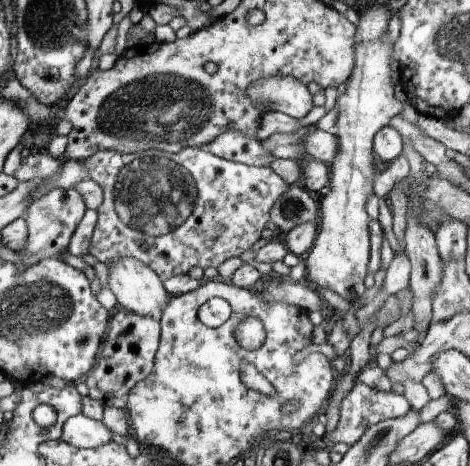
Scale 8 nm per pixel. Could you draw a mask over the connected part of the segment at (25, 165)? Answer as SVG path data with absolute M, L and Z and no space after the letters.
M34 150L32 154L23 159L20 168L13 175L19 182L48 178L56 170L60 170L63 163L63 157L56 158L46 151Z

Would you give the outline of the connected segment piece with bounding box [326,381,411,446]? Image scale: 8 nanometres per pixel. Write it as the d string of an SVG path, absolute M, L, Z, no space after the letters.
M356 381L350 392L342 398L338 424L331 434L326 434L326 440L328 440L330 446L337 442L344 442L346 446L352 446L362 438L362 435L370 426L388 419L402 418L410 410L410 404L404 395L399 395L394 391L374 390L367 384Z

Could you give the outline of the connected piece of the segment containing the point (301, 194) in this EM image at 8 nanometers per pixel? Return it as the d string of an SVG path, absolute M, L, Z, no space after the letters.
M299 181L290 184L288 190L272 204L270 220L276 224L280 236L302 222L318 222L319 204L308 192Z

